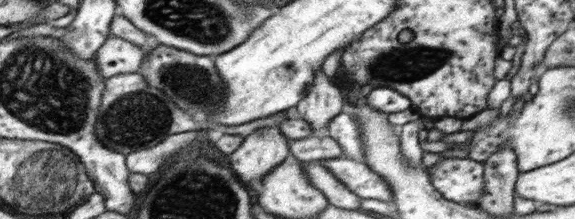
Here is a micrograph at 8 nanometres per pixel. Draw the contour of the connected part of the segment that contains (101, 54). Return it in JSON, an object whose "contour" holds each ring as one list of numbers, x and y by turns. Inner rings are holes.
{"contour":[[108,36,94,55,94,65,102,80,124,73,137,72,144,59,138,45,116,36]]}

